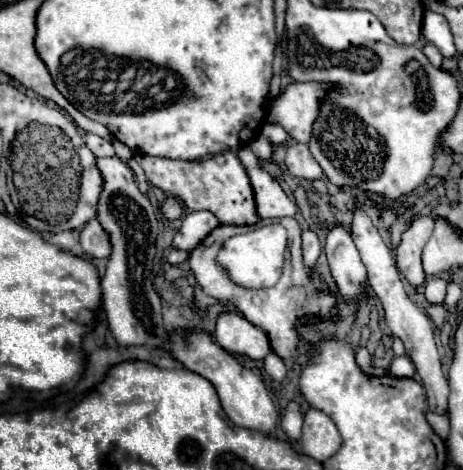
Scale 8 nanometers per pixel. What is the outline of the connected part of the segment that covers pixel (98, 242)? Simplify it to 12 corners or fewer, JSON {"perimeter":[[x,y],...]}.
{"perimeter":[[96,218],[82,226],[88,258],[110,256],[108,236]]}

